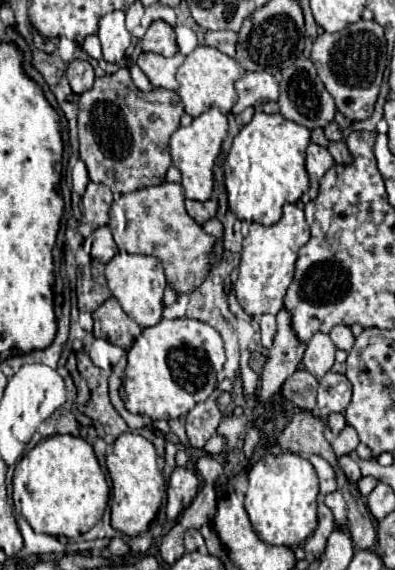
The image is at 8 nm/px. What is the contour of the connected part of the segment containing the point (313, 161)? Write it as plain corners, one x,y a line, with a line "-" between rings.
309,143
305,165
307,165
307,173
309,173
310,187
301,197
304,204
315,199
315,195
319,191
319,177
323,177
325,171
329,167
333,167
333,157
329,155
329,151
325,147
321,147
317,143

